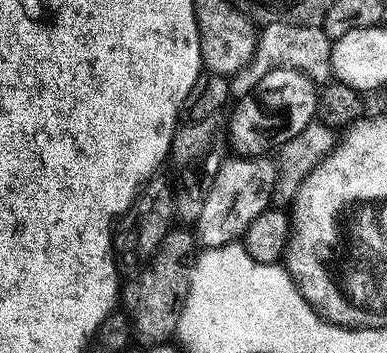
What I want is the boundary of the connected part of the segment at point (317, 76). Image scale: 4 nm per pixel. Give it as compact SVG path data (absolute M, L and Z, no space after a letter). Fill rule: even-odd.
M275 22L264 25L260 29L255 54L239 71L234 72L229 80L229 90L234 97L245 96L263 78L263 74L271 74L276 68L290 68L307 74L314 84L320 86L332 77L331 50L333 41L321 26L295 26L287 22Z

